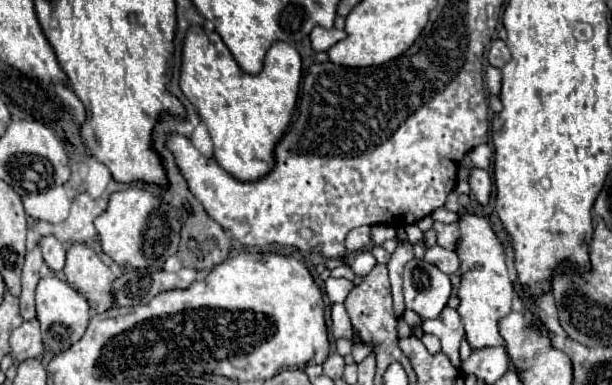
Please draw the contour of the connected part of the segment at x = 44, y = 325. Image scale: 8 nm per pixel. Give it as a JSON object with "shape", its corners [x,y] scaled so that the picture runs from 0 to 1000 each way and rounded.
{"shape":[[[72,717],[59,743],[59,826],[65,836],[72,894],[88,914],[101,914],[114,904],[121,888],[127,888],[141,862],[147,836],[147,790],[134,764],[118,753],[118,743],[111,743],[111,732],[105,732],[101,722]]]}

